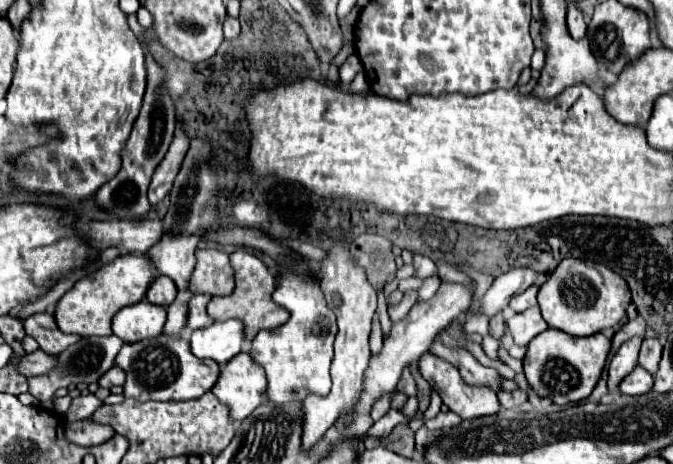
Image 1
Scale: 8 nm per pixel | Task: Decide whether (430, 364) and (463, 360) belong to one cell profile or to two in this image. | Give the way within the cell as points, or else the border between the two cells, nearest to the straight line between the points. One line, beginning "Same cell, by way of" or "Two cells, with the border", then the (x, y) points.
Two cells, with the border (430, 352), (441, 356), (441, 359), (449, 360), (449, 363), (452, 363), (459, 369), (465, 381), (468, 381), (470, 384), (488, 385), (496, 392)

